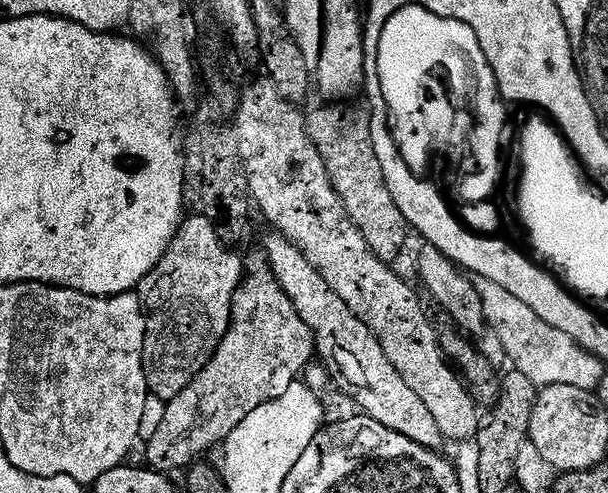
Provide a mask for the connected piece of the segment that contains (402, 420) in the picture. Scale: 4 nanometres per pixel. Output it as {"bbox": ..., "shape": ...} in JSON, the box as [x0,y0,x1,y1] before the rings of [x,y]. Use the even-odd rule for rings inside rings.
{"bbox":[263,231,445,451],"shape":[[[269,231],[263,241],[263,247],[267,250],[267,263],[271,266],[272,277],[270,278],[283,290],[285,297],[293,301],[293,309],[301,317],[301,321],[305,321],[305,325],[309,325],[309,329],[315,334],[317,359],[326,369],[328,376],[333,377],[334,382],[336,379],[337,382],[343,383],[348,397],[359,406],[356,408],[362,414],[385,425],[385,429],[393,429],[393,433],[401,433],[401,437],[409,437],[409,441],[417,441],[417,445],[428,447],[430,451],[439,451],[442,448],[441,445],[444,446],[445,440],[441,429],[437,429],[437,421],[433,421],[421,397],[417,397],[417,393],[413,393],[413,389],[405,385],[401,373],[393,369],[389,357],[385,357],[385,349],[381,349],[375,334],[353,314],[349,305],[345,305],[345,301],[341,301],[341,297],[337,297],[337,293],[333,293],[333,289],[329,289],[325,277],[321,277],[321,273],[317,273],[317,269],[313,269],[313,265],[305,261],[297,245],[290,243],[279,232]]]}

